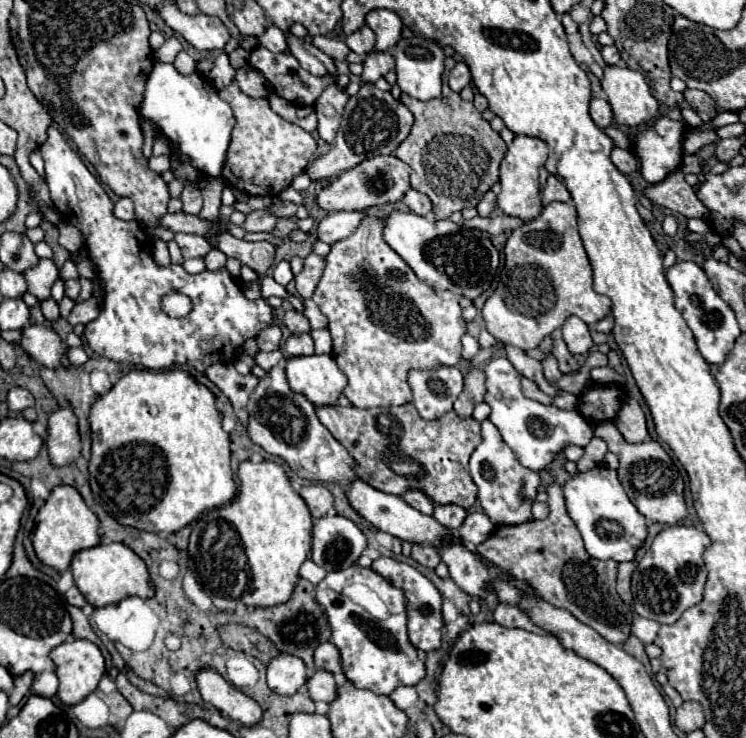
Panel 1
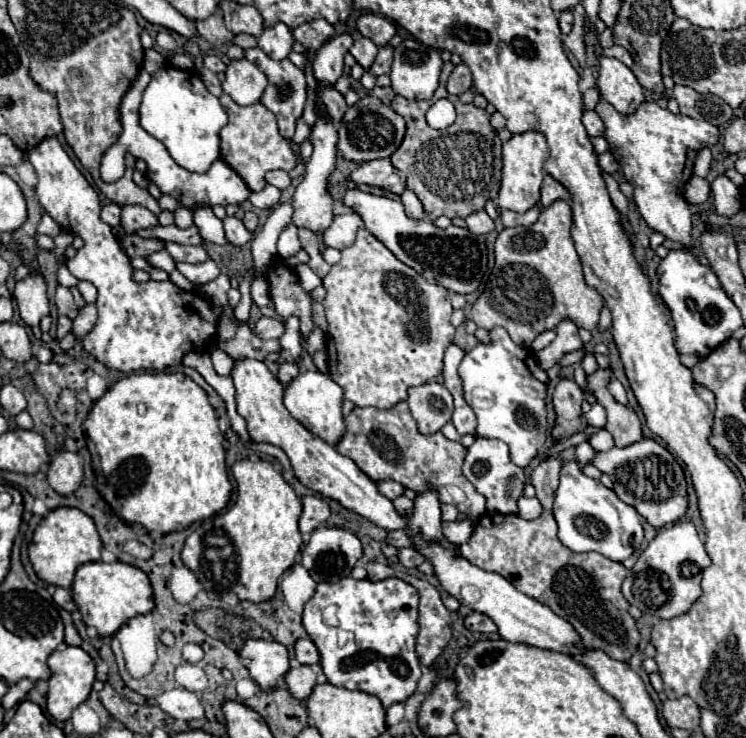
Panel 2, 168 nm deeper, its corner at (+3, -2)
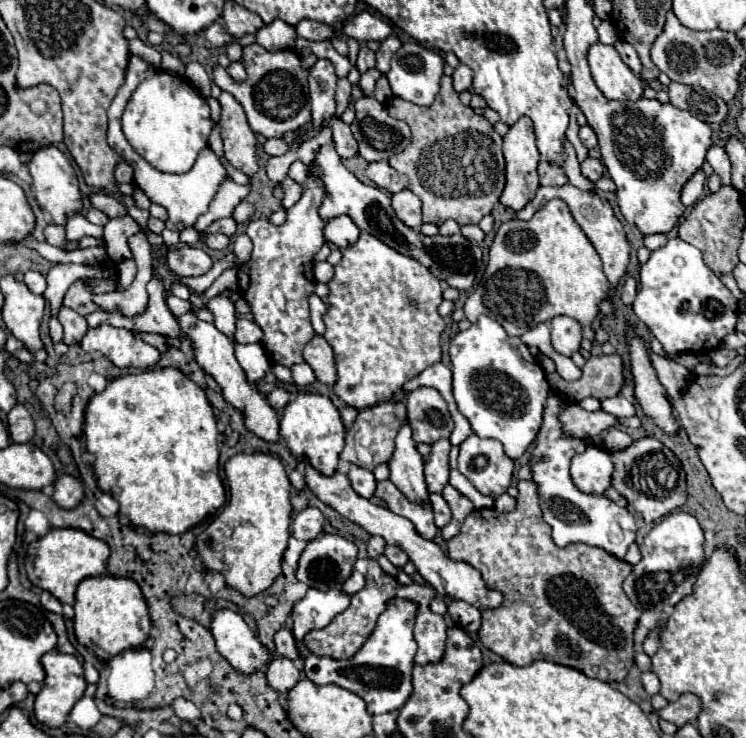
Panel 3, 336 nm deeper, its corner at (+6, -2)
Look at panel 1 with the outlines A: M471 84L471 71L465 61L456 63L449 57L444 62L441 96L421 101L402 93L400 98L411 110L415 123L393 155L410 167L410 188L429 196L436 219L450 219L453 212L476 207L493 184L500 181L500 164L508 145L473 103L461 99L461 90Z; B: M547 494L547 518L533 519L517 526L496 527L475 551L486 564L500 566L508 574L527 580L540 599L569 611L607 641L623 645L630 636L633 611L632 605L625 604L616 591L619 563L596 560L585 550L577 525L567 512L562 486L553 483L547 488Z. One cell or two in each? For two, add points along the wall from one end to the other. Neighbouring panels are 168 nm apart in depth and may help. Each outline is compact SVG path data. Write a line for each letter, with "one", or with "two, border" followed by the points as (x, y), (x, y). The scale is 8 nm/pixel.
A: two, border (455, 62), (448, 73), (447, 83), (454, 91), (459, 93)
B: one

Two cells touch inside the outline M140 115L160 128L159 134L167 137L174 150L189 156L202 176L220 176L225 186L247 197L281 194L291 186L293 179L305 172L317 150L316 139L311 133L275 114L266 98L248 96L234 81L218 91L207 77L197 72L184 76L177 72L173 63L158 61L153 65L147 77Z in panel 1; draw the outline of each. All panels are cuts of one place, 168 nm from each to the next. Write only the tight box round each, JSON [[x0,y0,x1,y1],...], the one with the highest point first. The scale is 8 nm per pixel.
[[140,61,236,176],[218,82,317,197]]

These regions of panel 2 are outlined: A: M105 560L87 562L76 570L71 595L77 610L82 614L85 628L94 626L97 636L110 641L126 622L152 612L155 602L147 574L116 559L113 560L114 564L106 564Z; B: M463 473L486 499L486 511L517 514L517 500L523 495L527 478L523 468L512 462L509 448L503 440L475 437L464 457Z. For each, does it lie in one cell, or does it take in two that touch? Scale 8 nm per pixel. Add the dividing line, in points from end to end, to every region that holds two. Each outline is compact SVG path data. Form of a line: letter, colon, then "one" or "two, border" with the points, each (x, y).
A: one
B: one

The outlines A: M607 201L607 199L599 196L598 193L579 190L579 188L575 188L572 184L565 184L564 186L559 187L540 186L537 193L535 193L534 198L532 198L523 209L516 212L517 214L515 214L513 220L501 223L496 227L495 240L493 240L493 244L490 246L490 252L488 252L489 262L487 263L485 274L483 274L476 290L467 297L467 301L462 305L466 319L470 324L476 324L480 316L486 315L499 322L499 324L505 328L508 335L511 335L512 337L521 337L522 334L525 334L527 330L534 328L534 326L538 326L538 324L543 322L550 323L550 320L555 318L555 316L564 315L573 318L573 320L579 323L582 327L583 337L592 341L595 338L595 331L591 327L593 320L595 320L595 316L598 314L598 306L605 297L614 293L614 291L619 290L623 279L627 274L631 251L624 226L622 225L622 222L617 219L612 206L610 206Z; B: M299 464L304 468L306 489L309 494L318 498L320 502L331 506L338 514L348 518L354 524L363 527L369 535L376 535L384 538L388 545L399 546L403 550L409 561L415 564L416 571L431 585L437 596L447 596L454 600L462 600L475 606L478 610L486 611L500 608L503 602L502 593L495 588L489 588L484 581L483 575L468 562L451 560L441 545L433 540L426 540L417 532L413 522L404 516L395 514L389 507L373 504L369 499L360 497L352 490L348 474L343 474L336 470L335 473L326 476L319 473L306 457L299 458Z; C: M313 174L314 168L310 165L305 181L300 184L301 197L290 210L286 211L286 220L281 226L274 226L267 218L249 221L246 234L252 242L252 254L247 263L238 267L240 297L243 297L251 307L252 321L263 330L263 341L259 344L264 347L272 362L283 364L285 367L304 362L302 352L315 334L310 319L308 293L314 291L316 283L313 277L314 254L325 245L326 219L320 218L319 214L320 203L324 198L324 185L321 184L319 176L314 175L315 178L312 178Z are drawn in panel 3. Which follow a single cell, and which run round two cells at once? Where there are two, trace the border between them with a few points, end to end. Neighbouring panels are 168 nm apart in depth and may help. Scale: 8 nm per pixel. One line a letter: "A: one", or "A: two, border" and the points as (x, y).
A: two, border (514, 219), (527, 220), (547, 201), (553, 198), (560, 199), (600, 258), (609, 293)
B: one
C: one

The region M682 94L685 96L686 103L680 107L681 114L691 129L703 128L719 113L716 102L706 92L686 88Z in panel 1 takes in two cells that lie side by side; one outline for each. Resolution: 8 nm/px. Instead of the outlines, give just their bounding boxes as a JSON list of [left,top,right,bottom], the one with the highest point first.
[[682,88,719,125],[680,103,705,129]]

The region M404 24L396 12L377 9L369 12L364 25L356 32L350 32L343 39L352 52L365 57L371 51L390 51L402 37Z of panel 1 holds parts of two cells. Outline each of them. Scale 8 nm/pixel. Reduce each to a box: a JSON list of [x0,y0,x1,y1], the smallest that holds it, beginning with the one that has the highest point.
[[364,9,404,51],[343,25,375,57]]

